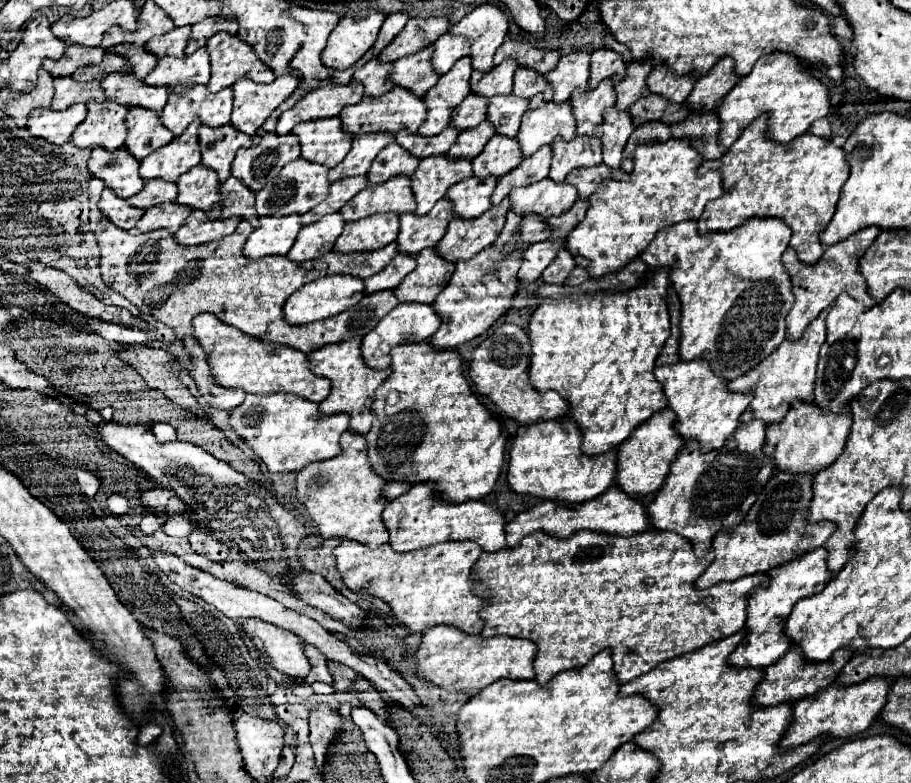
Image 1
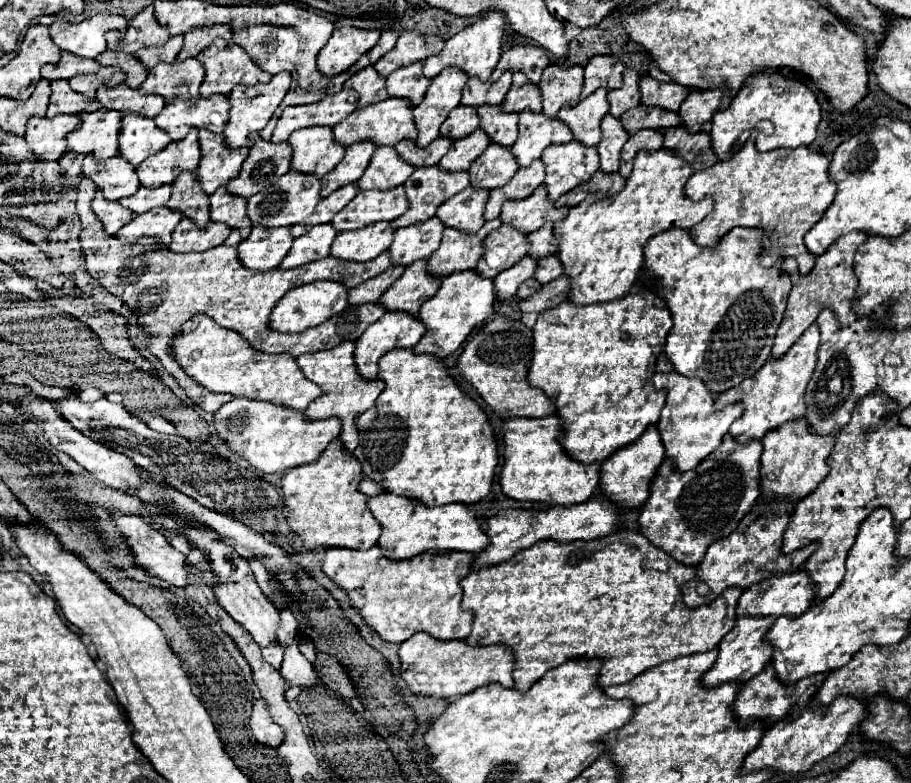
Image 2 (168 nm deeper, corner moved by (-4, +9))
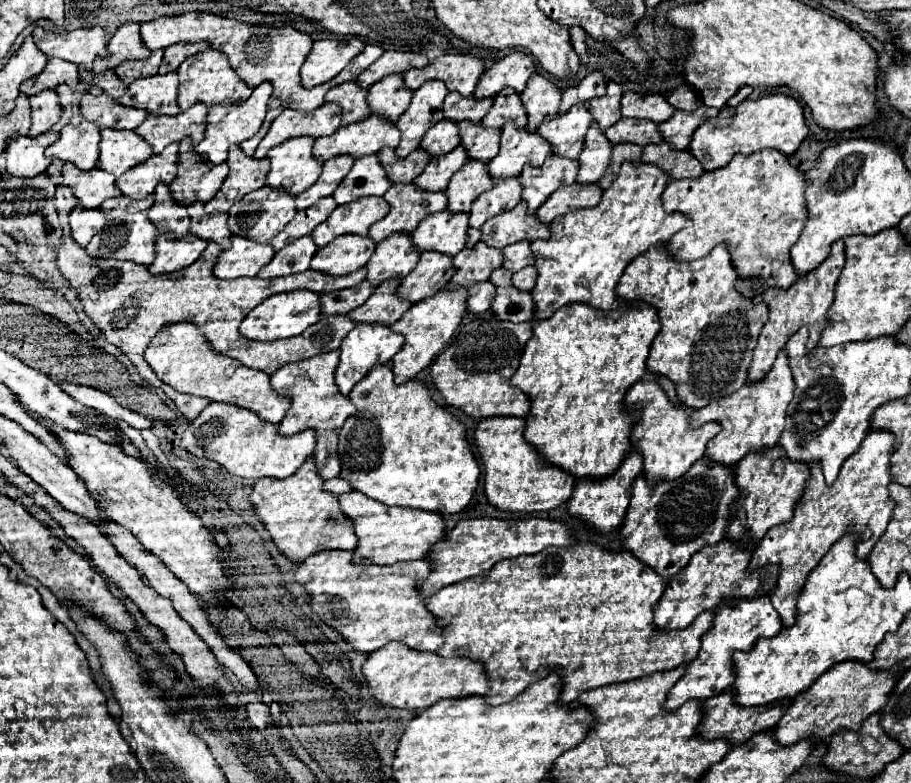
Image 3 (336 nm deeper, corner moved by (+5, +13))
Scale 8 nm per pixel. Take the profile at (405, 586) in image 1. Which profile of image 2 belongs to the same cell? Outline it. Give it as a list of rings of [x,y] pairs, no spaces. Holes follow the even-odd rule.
[[[328,547],[322,563],[322,571],[330,575],[338,587],[348,591],[350,601],[360,611],[364,621],[384,639],[392,643],[402,643],[418,631],[426,631],[436,639],[466,639],[472,629],[474,613],[462,609],[462,587],[460,581],[470,573],[474,563],[474,553],[464,551],[426,551],[414,555],[412,559],[394,561],[388,557],[376,559],[376,547],[368,551],[346,549],[346,547]]]

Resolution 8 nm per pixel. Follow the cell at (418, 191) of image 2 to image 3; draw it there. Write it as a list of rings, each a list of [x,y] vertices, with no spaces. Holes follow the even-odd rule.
[[[415,185],[391,187],[383,199],[389,203],[391,211],[369,227],[369,237],[375,243],[381,243],[393,233],[413,233],[421,219],[447,209],[445,191],[427,193],[415,189]]]

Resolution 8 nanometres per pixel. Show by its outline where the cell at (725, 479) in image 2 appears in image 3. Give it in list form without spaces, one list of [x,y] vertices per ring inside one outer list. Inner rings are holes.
[[[703,459],[701,463],[695,463],[683,479],[659,483],[655,491],[647,487],[645,479],[637,477],[627,517],[619,529],[621,545],[667,581],[685,569],[697,551],[715,545],[725,537],[731,513],[729,507],[737,495],[739,489],[733,483],[733,471],[719,471],[719,467],[711,471],[711,467],[703,467]]]

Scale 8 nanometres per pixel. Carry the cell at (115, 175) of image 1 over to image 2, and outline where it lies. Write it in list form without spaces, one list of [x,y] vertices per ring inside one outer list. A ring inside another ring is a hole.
[[[86,155],[82,161],[82,173],[102,189],[106,199],[112,201],[134,195],[140,189],[136,169],[122,155],[100,161],[94,159],[94,155]]]

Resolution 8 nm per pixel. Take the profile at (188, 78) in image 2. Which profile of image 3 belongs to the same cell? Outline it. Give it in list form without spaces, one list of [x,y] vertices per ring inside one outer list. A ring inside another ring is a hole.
[[[177,73],[153,75],[151,79],[137,79],[135,83],[131,83],[129,93],[125,93],[117,103],[123,107],[145,109],[149,115],[177,115],[177,85]]]

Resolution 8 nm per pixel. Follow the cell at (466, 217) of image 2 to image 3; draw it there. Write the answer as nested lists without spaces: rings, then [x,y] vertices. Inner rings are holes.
[[[441,211],[439,215],[429,215],[423,219],[423,223],[415,229],[415,235],[411,235],[411,241],[419,253],[437,251],[455,257],[465,247],[467,229],[467,215],[451,215],[449,211]]]

